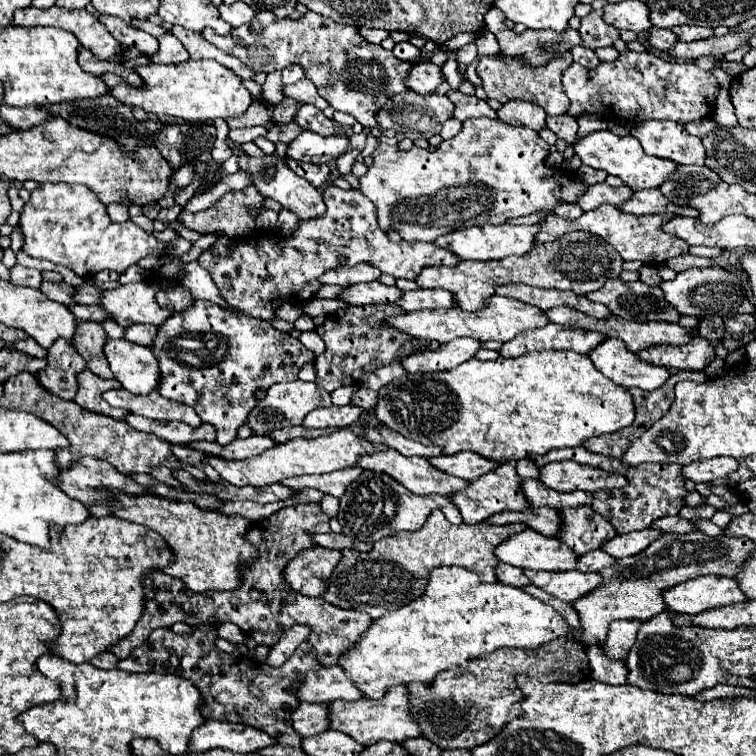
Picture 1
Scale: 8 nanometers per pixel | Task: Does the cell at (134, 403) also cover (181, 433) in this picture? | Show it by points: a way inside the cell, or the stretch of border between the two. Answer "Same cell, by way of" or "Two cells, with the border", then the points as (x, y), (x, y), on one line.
Two cells, with the border (128, 413), (144, 416), (151, 420), (181, 421), (195, 428), (198, 428), (202, 423)

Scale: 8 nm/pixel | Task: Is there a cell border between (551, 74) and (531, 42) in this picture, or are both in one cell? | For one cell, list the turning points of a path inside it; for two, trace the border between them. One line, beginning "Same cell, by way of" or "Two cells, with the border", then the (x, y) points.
Two cells, with the border (498, 55), (501, 58), (519, 60), (519, 62), (528, 67), (540, 68), (546, 66), (553, 58), (559, 57), (560, 53), (570, 51)

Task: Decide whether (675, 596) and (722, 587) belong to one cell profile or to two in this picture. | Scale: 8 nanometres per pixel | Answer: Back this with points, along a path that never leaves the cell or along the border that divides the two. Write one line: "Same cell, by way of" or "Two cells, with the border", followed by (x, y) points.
Same cell, by way of (698, 590)

